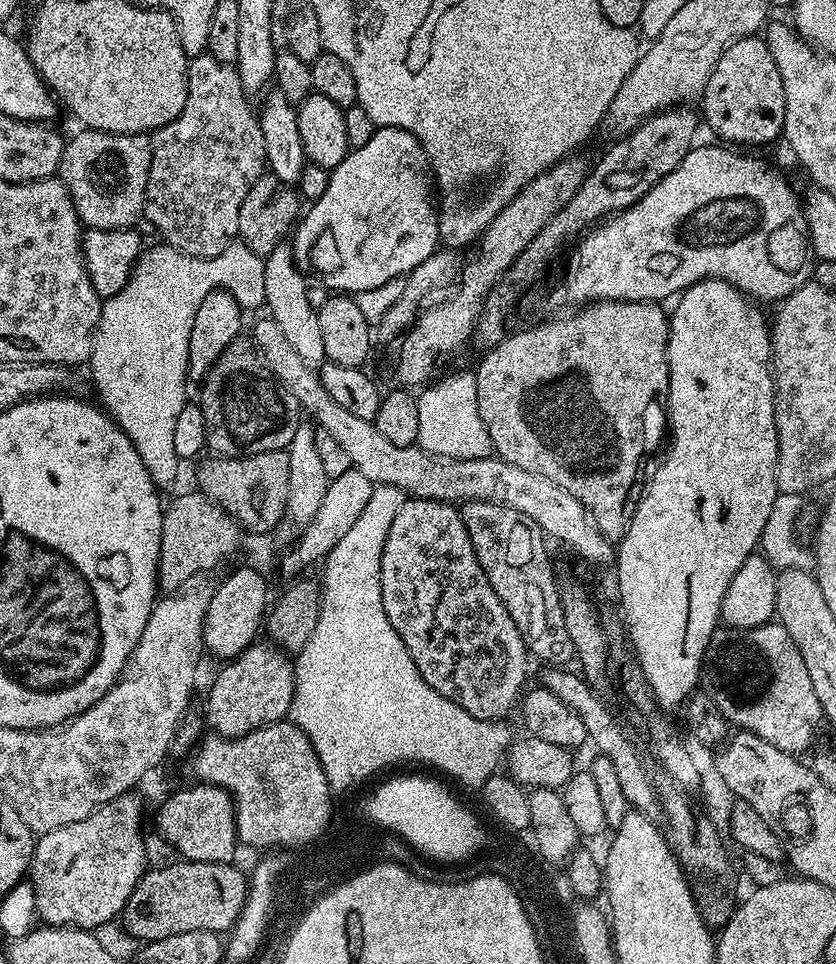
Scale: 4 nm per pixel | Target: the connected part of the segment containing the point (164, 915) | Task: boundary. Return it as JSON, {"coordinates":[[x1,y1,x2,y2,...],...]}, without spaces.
{"coordinates":[[183,858,175,861,177,864,168,864,165,868,149,867,141,876,138,883,134,886,134,890,130,894,130,898,126,902,124,911,122,913,122,921,124,920,124,928,139,942,151,942,154,940,161,940,162,938,170,938,174,934,182,934,183,932,214,932,217,934,224,934,234,927,239,915,242,914,243,904,246,902,249,877,246,872,240,868,235,868,235,863,225,862,219,864,218,862,194,862,193,860,186,860]]}

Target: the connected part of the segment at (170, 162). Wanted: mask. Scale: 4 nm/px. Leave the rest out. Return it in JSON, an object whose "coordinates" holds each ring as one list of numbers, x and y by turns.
{"coordinates":[[207,54,191,57,188,61,186,106,182,106,182,114,178,114,178,118,174,118,174,122,157,128,155,132,151,133,152,157,150,158,149,174,146,178,143,219,145,221,149,220,156,227,156,232,160,235,157,237,163,243,170,245,172,248,177,248,182,254,194,258,214,258,218,254,222,254,222,250,226,250,226,246,237,239,238,210,242,206,246,194,250,194,250,186,254,186,254,182,258,182,258,178,265,175,266,146,262,142,262,130,260,129,257,113,248,106,248,100,250,100,249,95,245,92,233,65,218,62,218,58]]}

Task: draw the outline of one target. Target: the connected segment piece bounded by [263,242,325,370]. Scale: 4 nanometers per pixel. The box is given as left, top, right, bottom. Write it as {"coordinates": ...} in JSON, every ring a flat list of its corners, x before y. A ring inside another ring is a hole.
{"coordinates":[[281,242,269,256,263,257,264,273,266,274,266,298,264,304,268,308,267,315,274,322,278,322,279,329,290,346,298,353,298,358,306,362,306,366,319,369,325,363,322,350,322,329,318,327,316,308,308,301,308,284,304,281,301,265,296,263,291,247]]}

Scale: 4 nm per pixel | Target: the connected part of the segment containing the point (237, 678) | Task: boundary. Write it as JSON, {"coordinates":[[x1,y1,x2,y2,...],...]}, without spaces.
{"coordinates":[[254,642,241,656,235,656,235,658,232,660,227,661,227,663,221,667,224,669,222,669,221,672,213,678,212,685,210,685,208,688,208,720,206,716,206,724,207,727,208,724,210,727,212,727,209,729,211,729,211,731,217,736,222,736,225,738,231,738,233,736,245,736,246,734,250,734,254,730,258,730,267,724,276,724,289,715,292,706,292,694,294,692,294,686,296,685,296,669,294,667,293,661,290,659,289,653,281,651,280,648,273,646,271,643,260,643,261,642]]}

